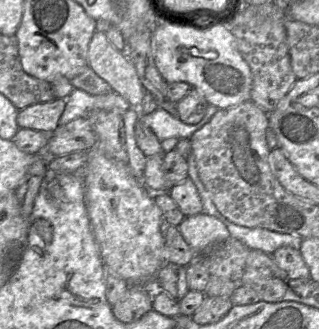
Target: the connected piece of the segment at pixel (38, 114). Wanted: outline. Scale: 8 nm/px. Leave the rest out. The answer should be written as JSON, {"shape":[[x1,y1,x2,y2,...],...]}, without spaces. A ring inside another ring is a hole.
{"shape":[[56,98,50,102,37,103,19,110,17,123,20,128,52,133,66,107,66,100]]}

